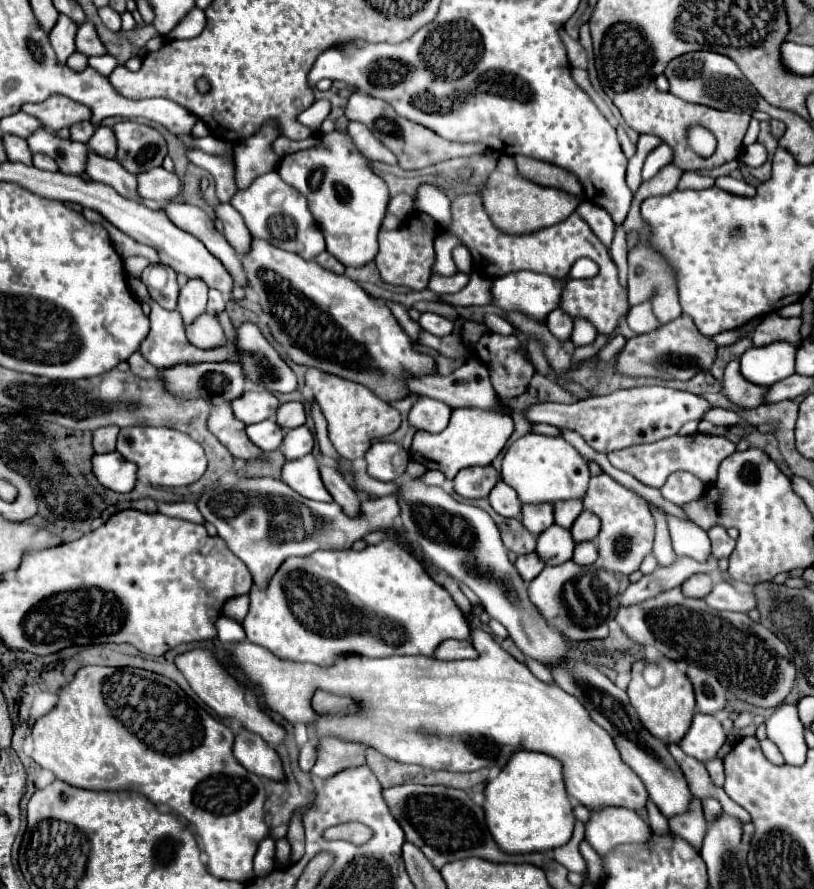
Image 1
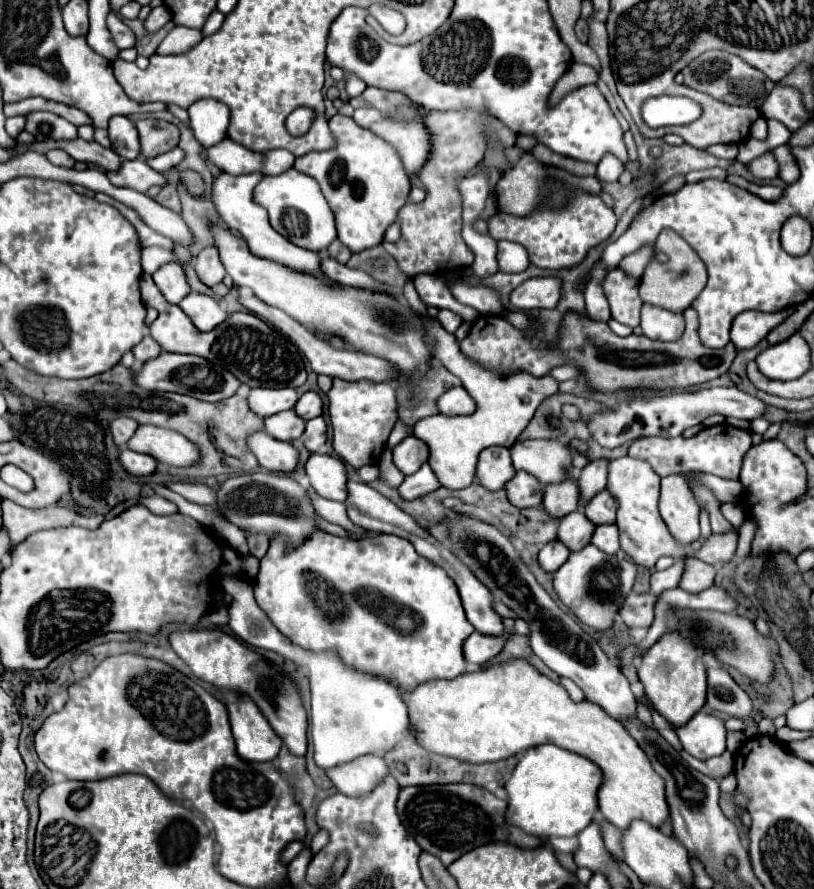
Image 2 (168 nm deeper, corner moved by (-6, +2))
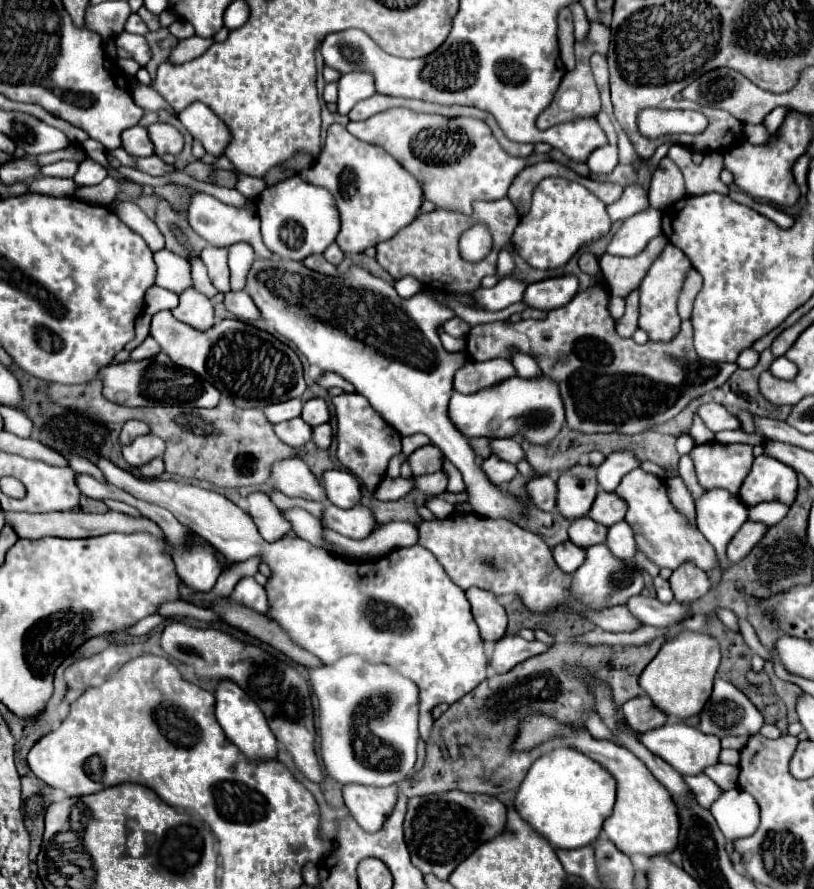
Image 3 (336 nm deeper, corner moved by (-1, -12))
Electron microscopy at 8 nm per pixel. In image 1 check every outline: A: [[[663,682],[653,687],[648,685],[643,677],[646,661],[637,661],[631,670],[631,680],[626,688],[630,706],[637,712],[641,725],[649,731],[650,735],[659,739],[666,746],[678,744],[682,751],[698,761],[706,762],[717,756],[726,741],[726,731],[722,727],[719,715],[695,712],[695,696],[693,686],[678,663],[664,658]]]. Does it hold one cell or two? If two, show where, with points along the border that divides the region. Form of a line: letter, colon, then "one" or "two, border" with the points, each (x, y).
A: two, border (695, 712), (690, 725), (678, 744)

